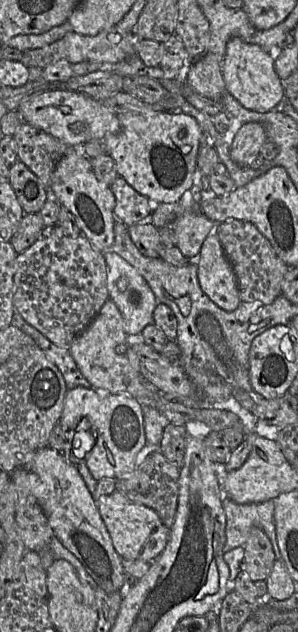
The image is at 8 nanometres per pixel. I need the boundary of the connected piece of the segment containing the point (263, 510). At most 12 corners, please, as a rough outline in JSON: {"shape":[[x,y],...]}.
{"shape":[[224,495],[224,553],[243,547],[251,527],[276,538],[274,500],[237,504]]}

